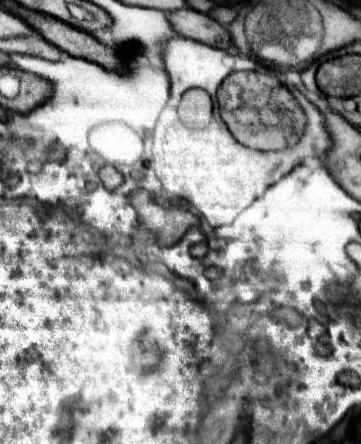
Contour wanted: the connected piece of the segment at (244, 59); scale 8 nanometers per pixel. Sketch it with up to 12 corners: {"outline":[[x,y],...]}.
{"outline":[[174,36],[164,64],[170,94],[202,88],[216,98],[236,70],[260,70],[250,56]]}

